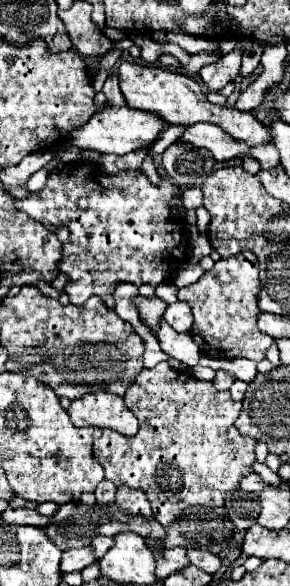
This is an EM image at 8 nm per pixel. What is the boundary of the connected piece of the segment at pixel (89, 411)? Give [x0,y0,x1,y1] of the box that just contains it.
[68,393,138,437]

